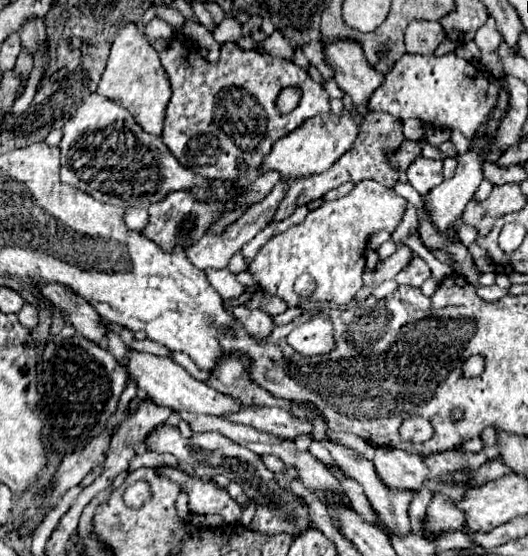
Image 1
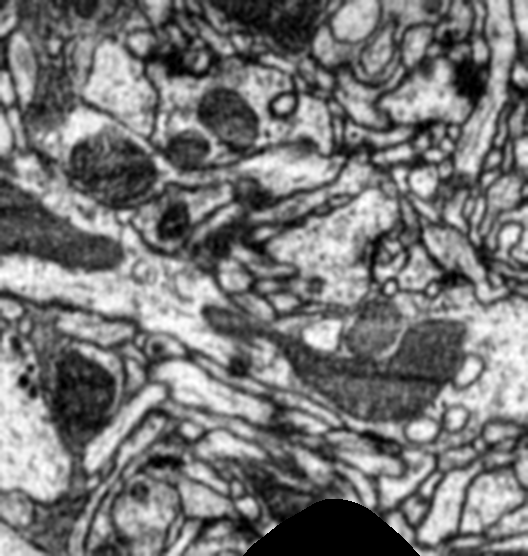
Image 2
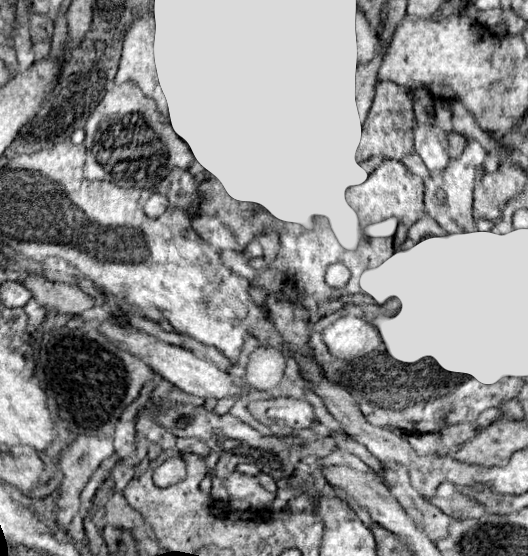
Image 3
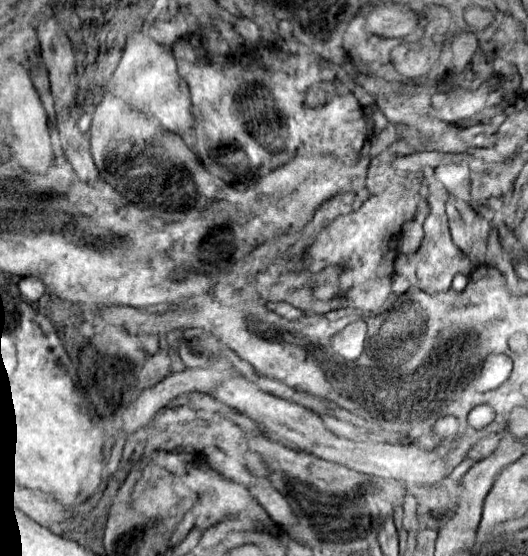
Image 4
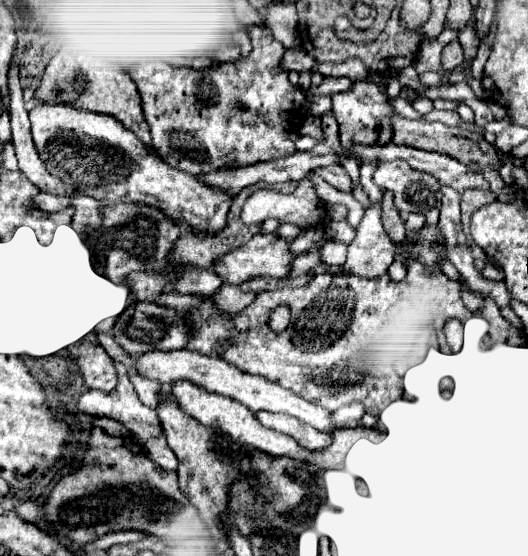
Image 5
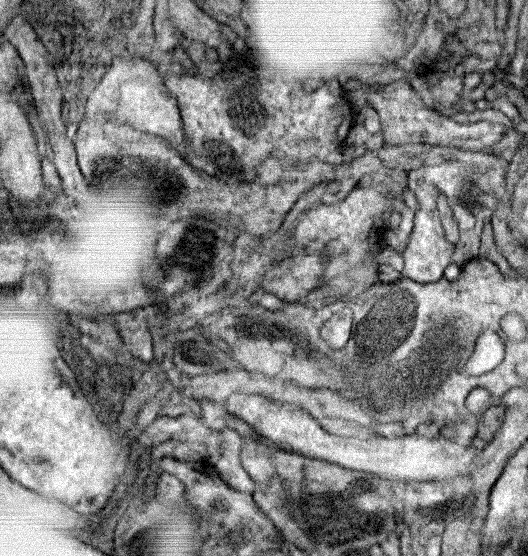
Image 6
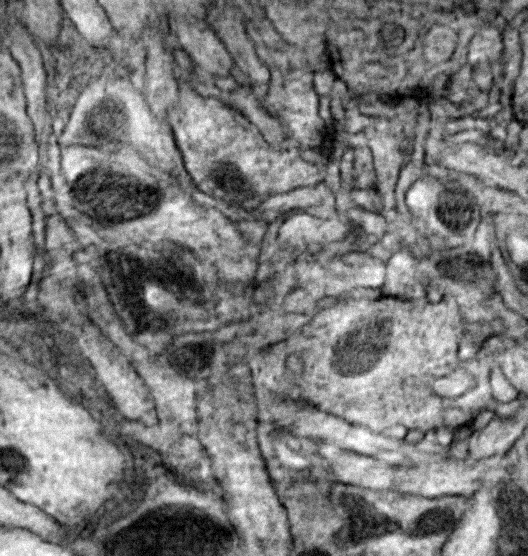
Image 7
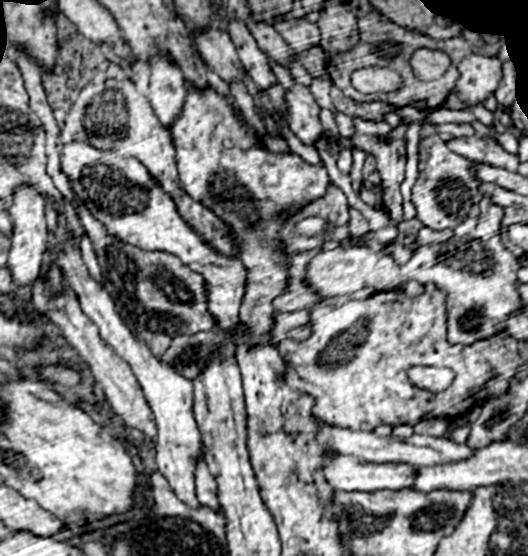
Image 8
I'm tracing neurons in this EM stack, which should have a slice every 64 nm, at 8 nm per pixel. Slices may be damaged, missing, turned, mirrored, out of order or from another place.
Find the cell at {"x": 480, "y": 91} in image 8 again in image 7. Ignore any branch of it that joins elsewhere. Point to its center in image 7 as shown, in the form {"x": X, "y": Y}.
{"x": 487, "y": 45}

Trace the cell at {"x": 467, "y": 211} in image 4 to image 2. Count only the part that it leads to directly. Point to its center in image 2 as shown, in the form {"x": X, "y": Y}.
{"x": 424, "y": 208}

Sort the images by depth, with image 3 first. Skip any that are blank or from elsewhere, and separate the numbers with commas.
3, 1, 2, 4, 6, 5, 7, 8

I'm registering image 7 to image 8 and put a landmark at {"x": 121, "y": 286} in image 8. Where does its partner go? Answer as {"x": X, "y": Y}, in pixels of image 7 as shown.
{"x": 121, "y": 287}

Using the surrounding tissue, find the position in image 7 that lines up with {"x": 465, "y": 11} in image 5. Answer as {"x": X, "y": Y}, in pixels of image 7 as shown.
{"x": 493, "y": 29}

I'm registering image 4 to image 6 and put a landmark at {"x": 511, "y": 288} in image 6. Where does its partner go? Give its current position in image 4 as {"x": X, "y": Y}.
{"x": 520, "y": 304}

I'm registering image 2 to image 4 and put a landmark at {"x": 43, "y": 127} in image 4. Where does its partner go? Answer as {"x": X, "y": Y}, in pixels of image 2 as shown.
{"x": 12, "y": 141}

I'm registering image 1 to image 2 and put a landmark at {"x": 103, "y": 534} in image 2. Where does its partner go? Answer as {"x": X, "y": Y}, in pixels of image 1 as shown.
{"x": 90, "y": 540}

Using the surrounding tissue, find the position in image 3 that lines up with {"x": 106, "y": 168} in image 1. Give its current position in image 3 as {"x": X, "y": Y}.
{"x": 126, "y": 158}

